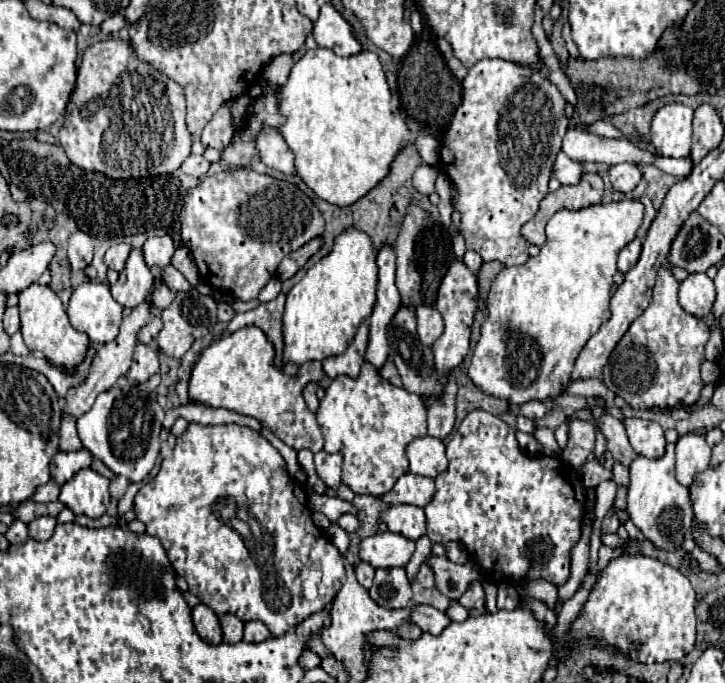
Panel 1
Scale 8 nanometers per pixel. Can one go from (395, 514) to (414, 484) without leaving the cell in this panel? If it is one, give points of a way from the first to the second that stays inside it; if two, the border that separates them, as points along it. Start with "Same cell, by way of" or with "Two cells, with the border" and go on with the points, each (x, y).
Two cells, with the border (389, 505), (408, 504), (424, 508)

